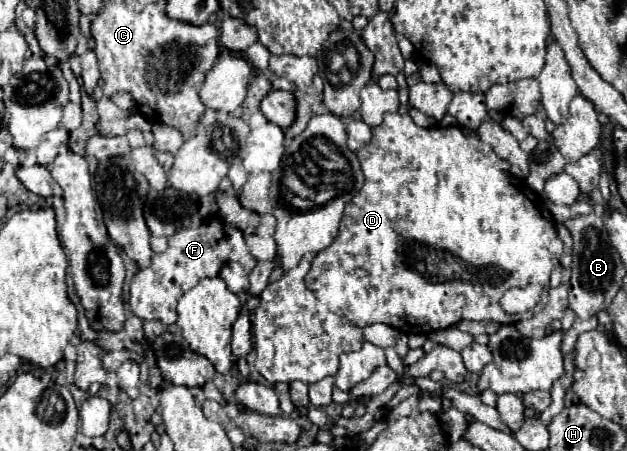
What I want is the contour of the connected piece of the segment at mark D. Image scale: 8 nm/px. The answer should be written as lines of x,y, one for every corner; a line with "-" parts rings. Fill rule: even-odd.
388,113
384,115
382,123
372,129
372,141
358,151
358,159
364,173
364,185
354,195
354,199
346,205
340,233
320,253
312,257
312,273
306,277
306,287
318,297
320,303
324,303
332,313
340,315
342,319
348,319
348,323
356,327
366,327
370,323
386,323
398,331
416,331
416,333
430,333
438,329
446,329
450,325
456,325
458,321
470,319
470,321
496,321
496,323
514,323
512,315
506,315
498,299
508,291
510,287
526,287
528,283
536,283
546,287
548,277
554,267
560,265
560,255
564,251
564,243
558,237
556,227
546,219
542,213
542,205
538,203
538,195
522,181
520,177
514,177
510,183
510,177
496,167
496,153
492,147
480,141
478,133
464,131
462,127
418,127
412,123
408,115
400,113
-
488,267
496,267
500,275
494,275

